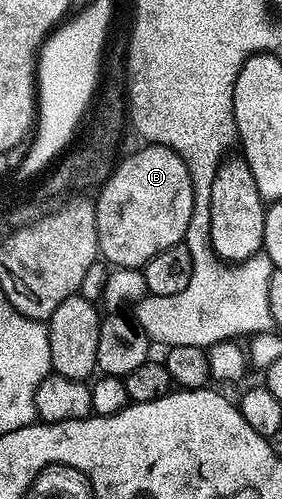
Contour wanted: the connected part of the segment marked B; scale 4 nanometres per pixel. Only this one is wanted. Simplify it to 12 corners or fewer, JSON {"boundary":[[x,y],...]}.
{"boundary":[[142,145],[97,192],[101,258],[143,268],[179,246],[193,181]]}

